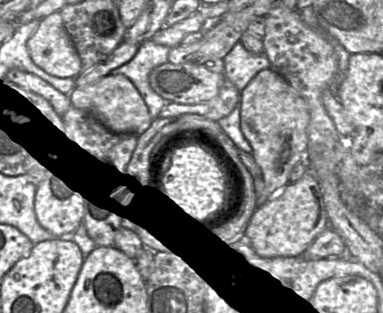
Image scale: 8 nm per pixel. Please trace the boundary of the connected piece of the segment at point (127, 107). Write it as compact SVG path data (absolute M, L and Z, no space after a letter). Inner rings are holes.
M107 75L98 81L84 87L76 87L69 94L72 105L93 115L109 131L116 134L144 133L151 125L148 108L138 90L124 75Z

